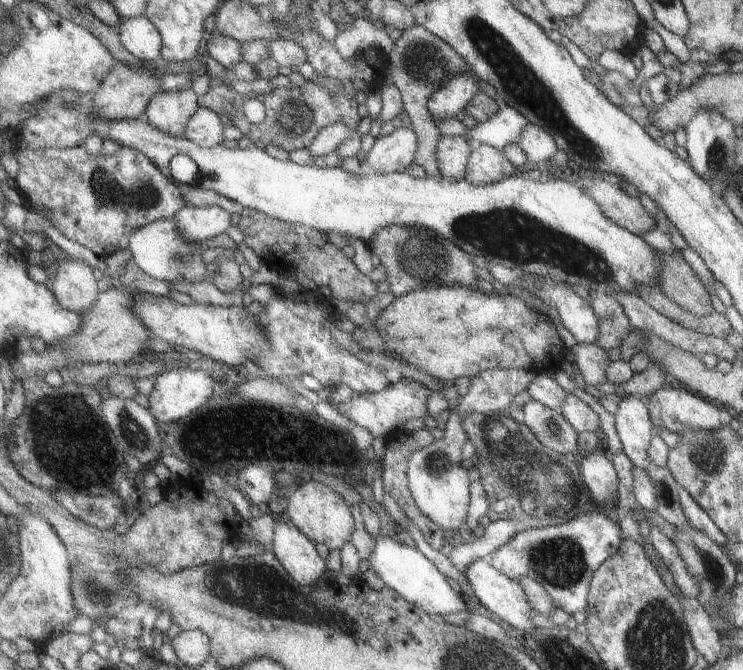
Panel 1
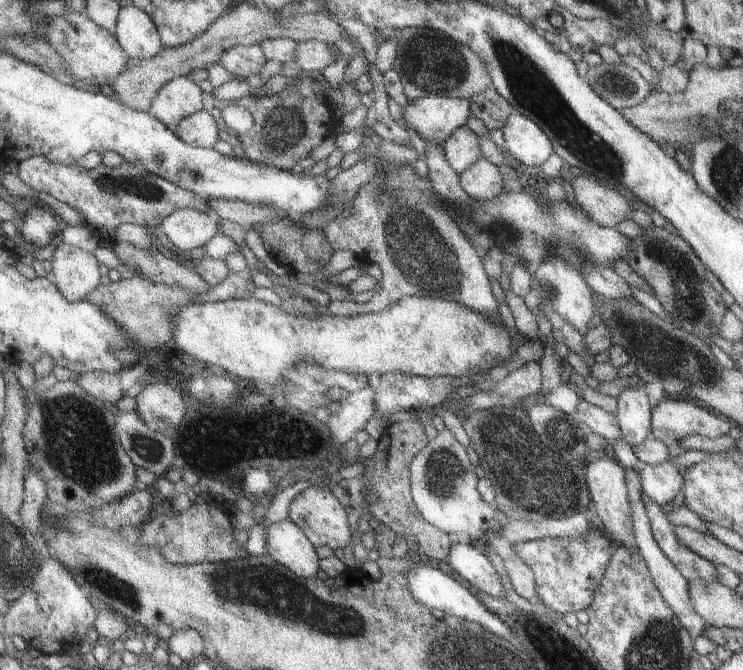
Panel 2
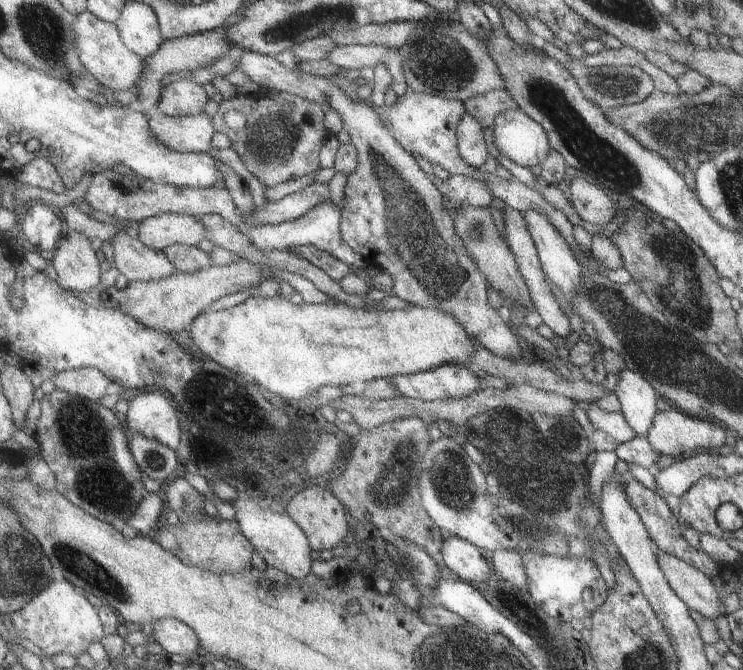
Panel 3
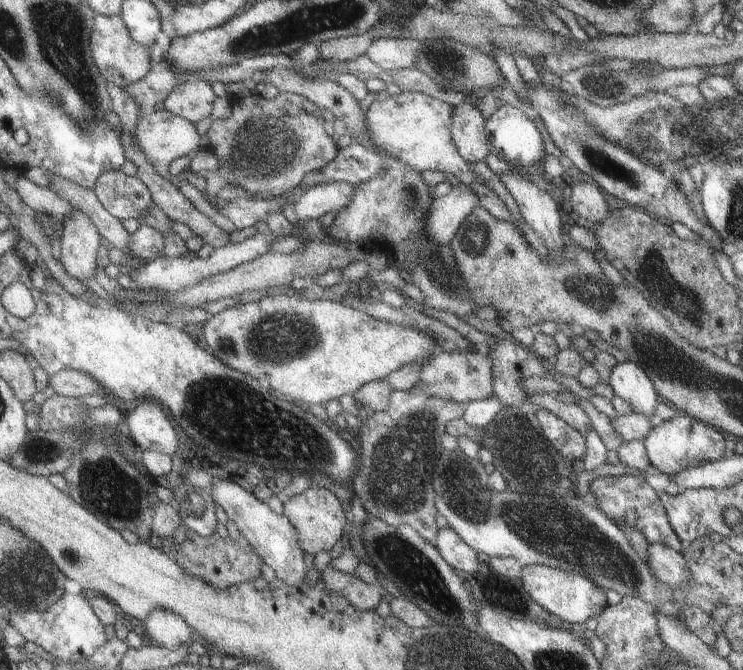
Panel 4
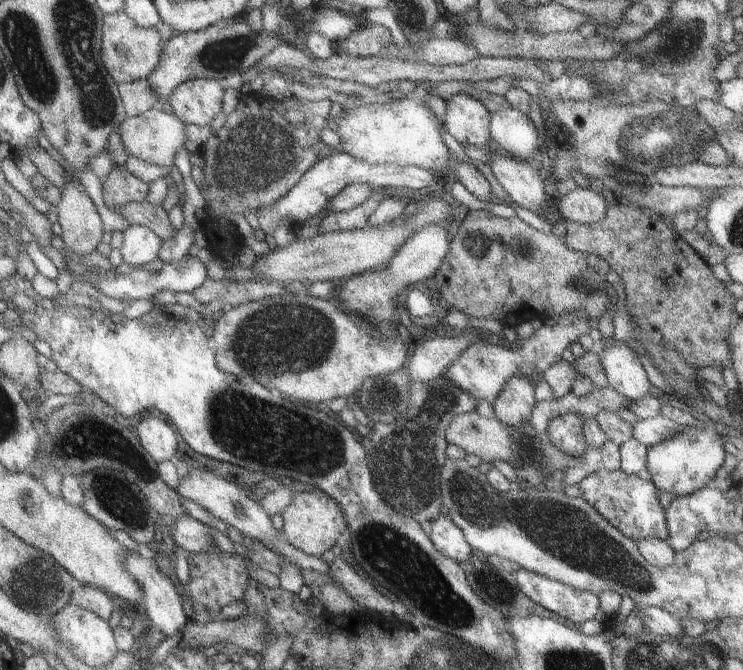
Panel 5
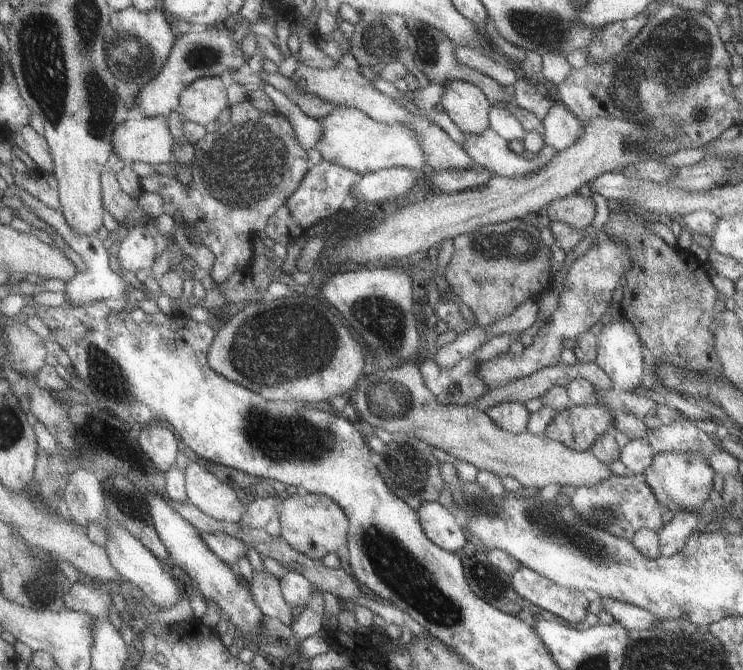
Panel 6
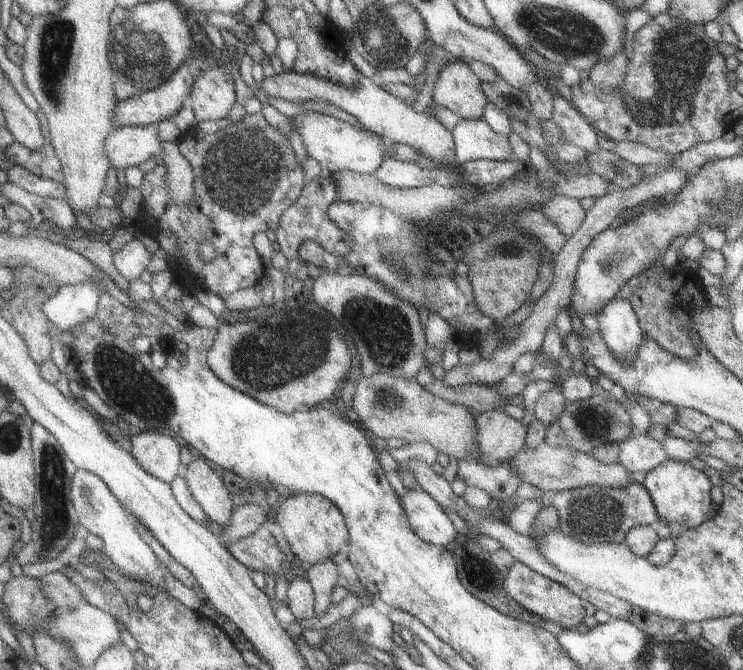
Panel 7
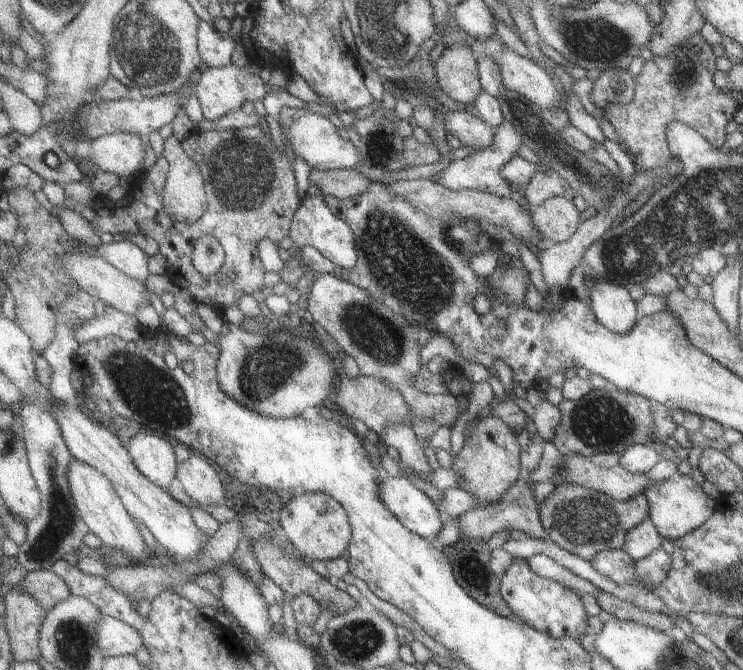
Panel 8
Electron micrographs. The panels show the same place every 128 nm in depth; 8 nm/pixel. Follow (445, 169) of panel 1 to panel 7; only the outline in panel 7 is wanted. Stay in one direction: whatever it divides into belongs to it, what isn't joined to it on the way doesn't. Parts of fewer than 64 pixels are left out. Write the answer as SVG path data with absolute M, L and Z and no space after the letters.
M466 60L445 63L437 73L432 101L456 114L458 119L476 119L487 104L480 79L473 74Z

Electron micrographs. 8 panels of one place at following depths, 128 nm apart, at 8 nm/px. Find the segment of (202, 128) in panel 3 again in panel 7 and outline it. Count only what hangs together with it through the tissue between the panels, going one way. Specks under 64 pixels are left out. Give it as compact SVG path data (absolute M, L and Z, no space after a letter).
M127 125L115 129L105 141L104 151L115 168L139 167L162 152L158 125Z

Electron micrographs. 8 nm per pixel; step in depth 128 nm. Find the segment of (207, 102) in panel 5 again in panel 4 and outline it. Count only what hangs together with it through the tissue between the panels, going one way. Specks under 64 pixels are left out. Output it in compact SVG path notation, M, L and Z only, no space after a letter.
M205 80L176 85L162 103L164 109L190 122L199 123L213 112L217 94Z

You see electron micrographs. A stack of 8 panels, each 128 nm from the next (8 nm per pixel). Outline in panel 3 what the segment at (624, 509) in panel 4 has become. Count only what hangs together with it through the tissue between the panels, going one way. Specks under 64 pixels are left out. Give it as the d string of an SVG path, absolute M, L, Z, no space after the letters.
M637 481L627 482L623 486L623 492L627 496L627 502L631 504L631 508L635 510L637 516L641 520L645 531L650 537L650 541L658 549L658 551L665 552L665 554L671 554L675 558L679 558L685 564L689 564L691 568L699 570L705 577L718 581L719 566L706 556L702 551L691 548L687 542L681 536L681 525L677 521L677 518L671 514L671 510L667 507L663 497L659 496L655 491L645 488L643 484Z

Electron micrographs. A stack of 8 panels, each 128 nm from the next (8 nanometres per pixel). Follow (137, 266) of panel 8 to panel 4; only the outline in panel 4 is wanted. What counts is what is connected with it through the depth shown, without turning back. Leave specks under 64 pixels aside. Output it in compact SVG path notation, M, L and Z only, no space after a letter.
M143 223L131 234L129 252L133 257L150 263L164 255L165 246L165 232Z

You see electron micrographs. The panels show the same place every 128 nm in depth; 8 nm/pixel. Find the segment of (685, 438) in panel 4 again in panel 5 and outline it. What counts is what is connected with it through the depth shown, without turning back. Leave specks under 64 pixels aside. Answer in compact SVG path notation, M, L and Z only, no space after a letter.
M708 423L704 428L683 426L681 432L647 448L646 469L651 484L658 492L669 492L676 497L685 496L713 481L715 473L724 462L724 456L721 436Z

